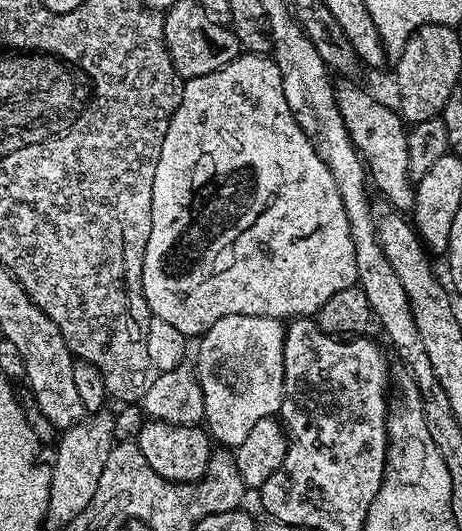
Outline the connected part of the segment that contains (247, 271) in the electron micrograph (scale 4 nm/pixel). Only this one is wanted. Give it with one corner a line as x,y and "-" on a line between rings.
243,52
232,63
212,71
208,75
191,77
183,84
180,107
172,115
172,123
168,123
168,135
164,135
164,147
160,147
160,163
156,163
156,179
152,179
152,235
148,235
148,247
144,251
144,267
142,268
142,286
144,287
144,299
148,303
153,316
164,319
164,323
176,327
188,339
201,338
203,333
207,333
219,319
224,319
224,315
260,315
261,317
277,317
279,319
293,319
296,317
313,318
324,307
327,299
336,295
336,291
344,291
344,287
352,287
358,279
356,271
356,247
352,243
352,231
348,227
348,215
344,211
344,199
340,199
340,191
336,187
336,179
332,179
332,171
328,171
328,163
320,159
320,155
312,147
308,135
296,123
292,111
288,111
288,99
284,99
284,87
280,83
280,67
276,67
273,56
261,57
258,53

